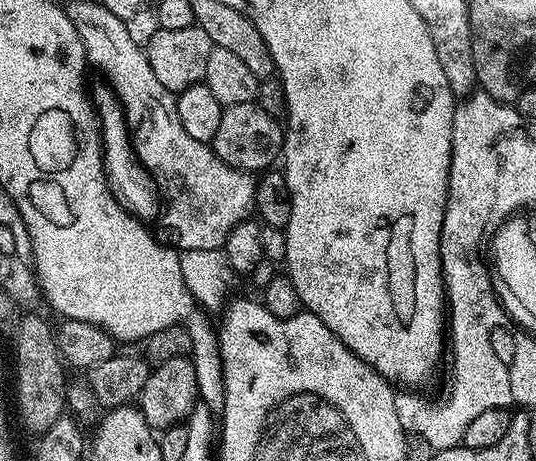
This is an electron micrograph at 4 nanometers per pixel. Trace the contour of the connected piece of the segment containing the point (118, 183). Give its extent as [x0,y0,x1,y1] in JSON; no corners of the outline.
[89,81,163,223]

